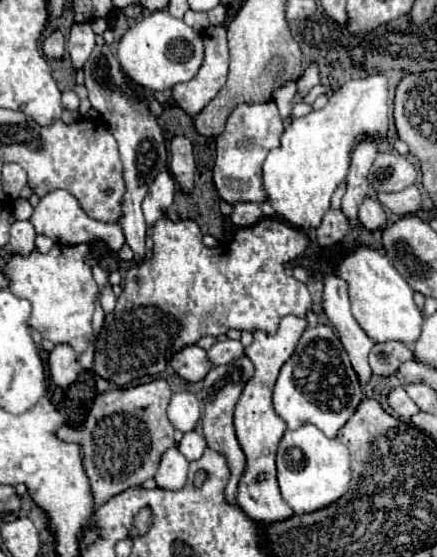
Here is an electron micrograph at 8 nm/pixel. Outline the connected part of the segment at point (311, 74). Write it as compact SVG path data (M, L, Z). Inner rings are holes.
M310 63L308 69L302 73L302 77L300 77L300 81L298 81L298 93L296 93L296 97L294 97L294 103L300 103L302 97L304 97L314 85L318 85L318 83L320 83L318 65L316 65L316 63Z

